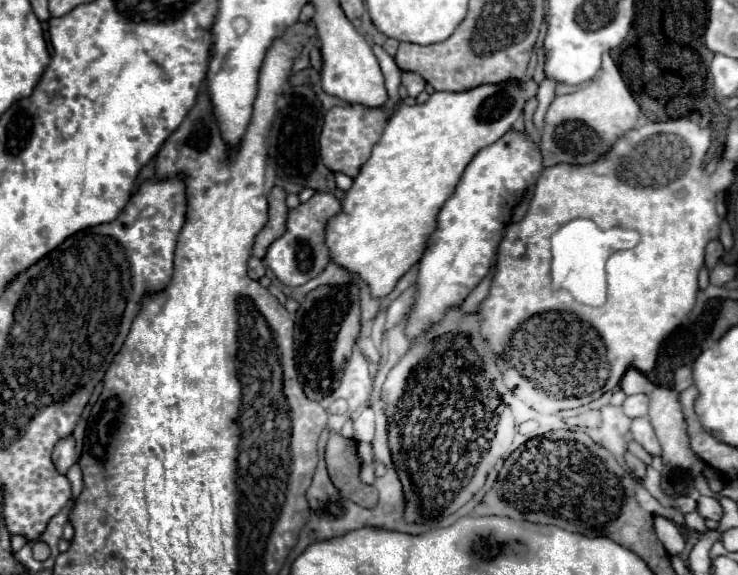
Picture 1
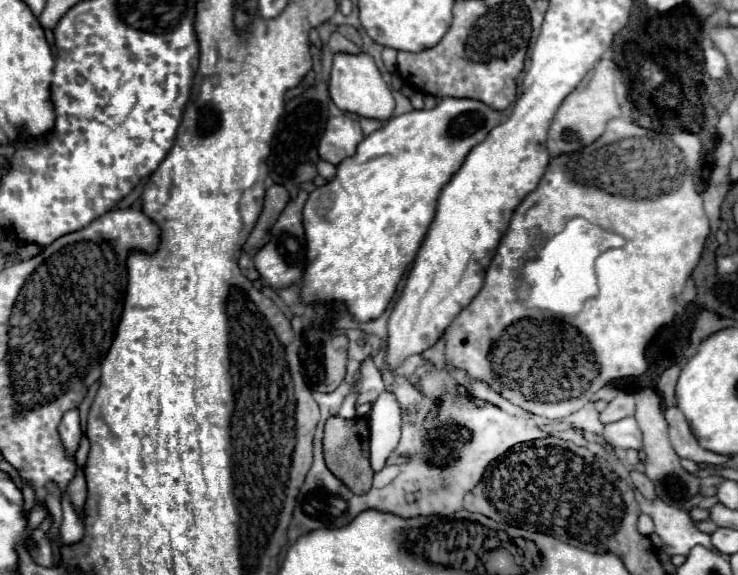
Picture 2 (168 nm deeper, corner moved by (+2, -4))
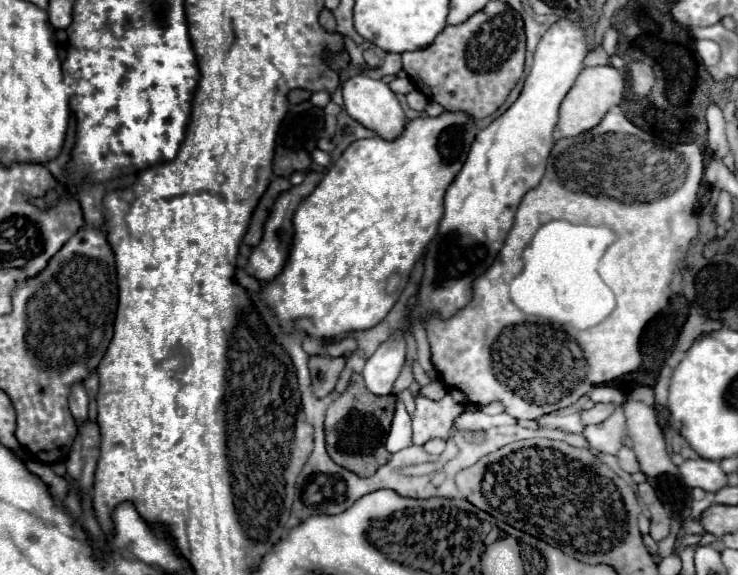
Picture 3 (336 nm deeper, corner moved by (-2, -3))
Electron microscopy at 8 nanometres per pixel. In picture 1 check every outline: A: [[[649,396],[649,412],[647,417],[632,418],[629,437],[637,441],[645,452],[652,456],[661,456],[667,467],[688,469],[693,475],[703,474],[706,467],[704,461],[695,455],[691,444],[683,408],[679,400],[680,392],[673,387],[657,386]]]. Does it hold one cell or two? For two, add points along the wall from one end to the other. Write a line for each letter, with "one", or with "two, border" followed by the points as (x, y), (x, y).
A: two, border (648, 417), (648, 421), (654, 429), (660, 445), (661, 455)

